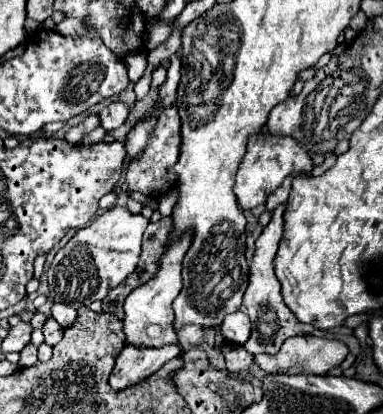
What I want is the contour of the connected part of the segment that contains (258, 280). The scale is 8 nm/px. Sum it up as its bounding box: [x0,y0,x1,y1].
[240,205,314,355]

